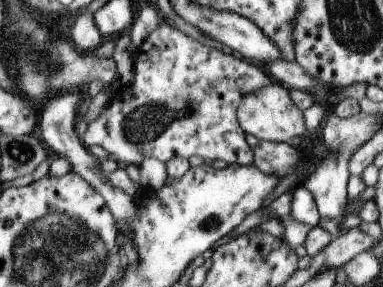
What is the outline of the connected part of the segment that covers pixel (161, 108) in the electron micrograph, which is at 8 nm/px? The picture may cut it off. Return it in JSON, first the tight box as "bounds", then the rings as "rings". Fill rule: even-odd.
{"bounds":[81,21,272,168],"rings":[[[167,21],[137,47],[133,61],[132,85],[118,89],[100,117],[87,125],[81,139],[85,148],[97,145],[106,149],[120,168],[138,166],[146,157],[168,163],[176,155],[186,159],[200,155],[204,160],[222,159],[228,164],[254,163],[236,109],[244,95],[272,82],[261,65],[208,47]]]}

